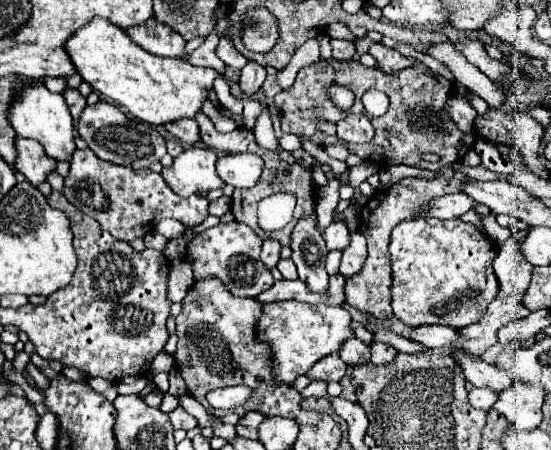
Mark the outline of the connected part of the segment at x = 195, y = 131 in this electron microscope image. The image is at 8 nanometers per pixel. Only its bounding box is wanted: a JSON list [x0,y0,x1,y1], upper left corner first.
[166,120,202,146]

